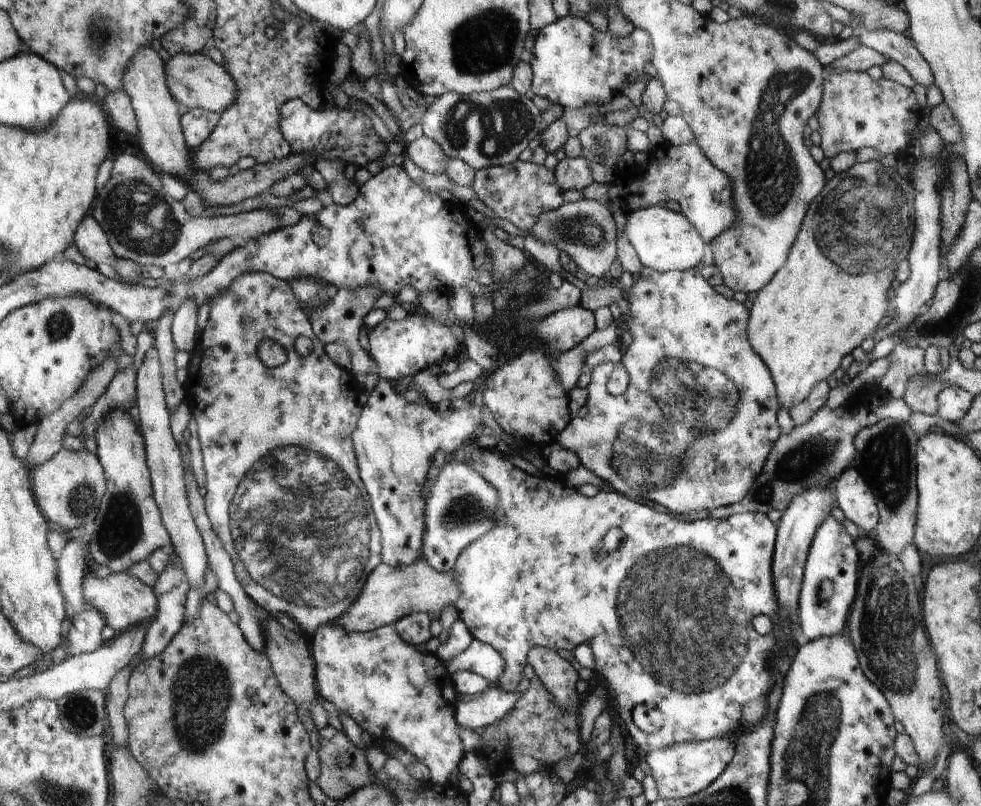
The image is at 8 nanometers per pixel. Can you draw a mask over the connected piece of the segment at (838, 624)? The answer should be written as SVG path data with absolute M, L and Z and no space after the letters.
M830 514L821 522L814 535L805 564L804 584L799 600L798 620L802 632L797 640L798 646L820 637L837 635L844 630L846 616L857 598L856 584L860 584L858 549L854 546L854 540Z

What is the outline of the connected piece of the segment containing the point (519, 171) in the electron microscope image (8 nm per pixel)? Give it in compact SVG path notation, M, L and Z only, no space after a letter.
M516 159L506 166L492 166L475 171L472 188L495 215L510 220L516 228L529 231L544 212L557 209L564 202L564 192L557 185L554 171L532 161Z

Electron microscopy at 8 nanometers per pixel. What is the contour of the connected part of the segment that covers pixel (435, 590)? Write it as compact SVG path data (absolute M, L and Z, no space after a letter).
M426 560L399 569L381 563L365 578L361 594L353 606L334 624L353 633L364 633L396 623L412 613L428 613L432 618L438 618L441 610L456 604L460 594L453 572L441 573L432 568Z

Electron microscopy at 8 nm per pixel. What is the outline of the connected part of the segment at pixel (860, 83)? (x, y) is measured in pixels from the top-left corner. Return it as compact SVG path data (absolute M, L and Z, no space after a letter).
M867 71L830 73L825 80L825 95L820 110L815 112L825 158L834 158L839 152L857 152L870 147L883 155L904 152L909 146L908 133L916 130L924 110L918 105L910 87L880 77L874 80Z

